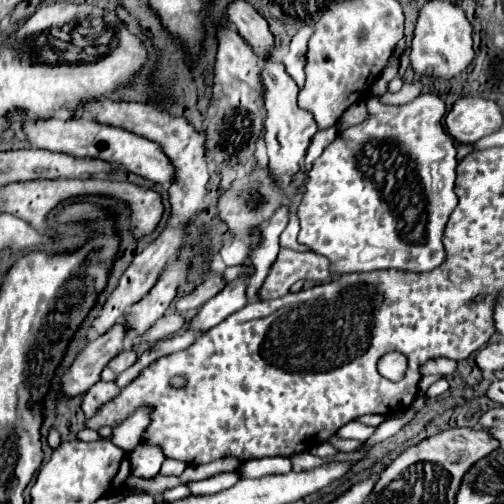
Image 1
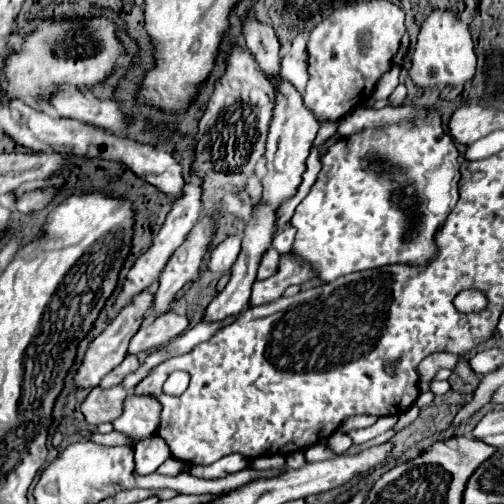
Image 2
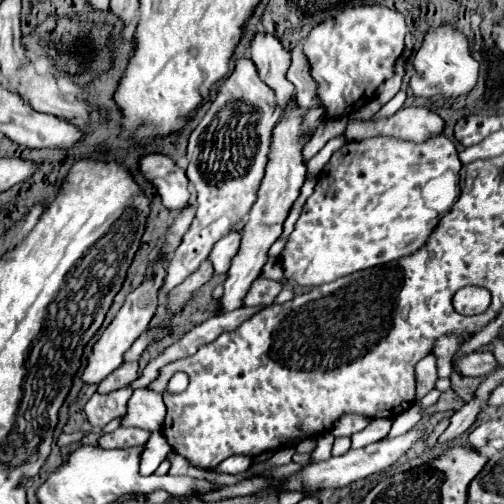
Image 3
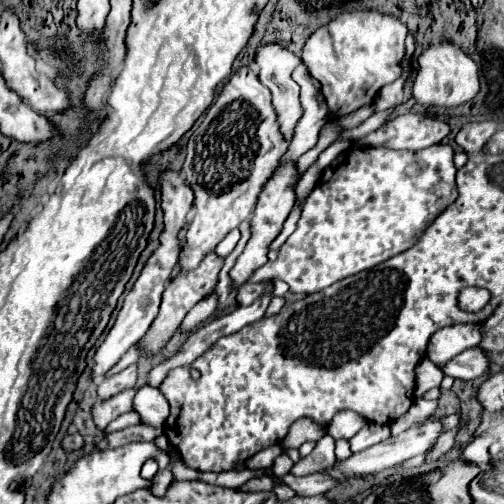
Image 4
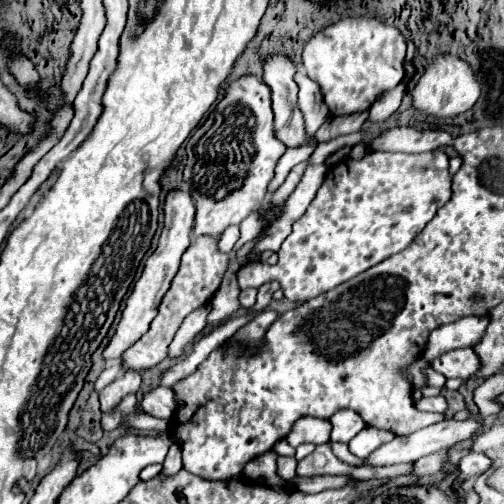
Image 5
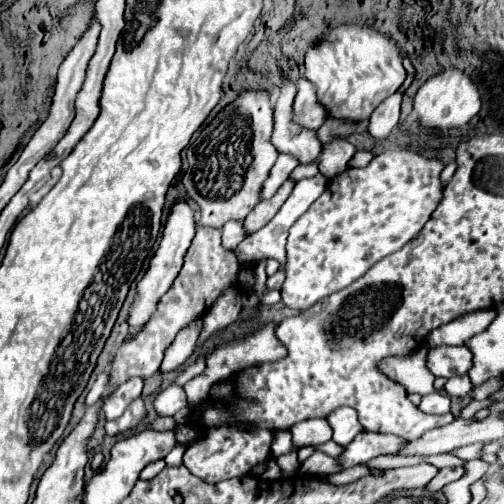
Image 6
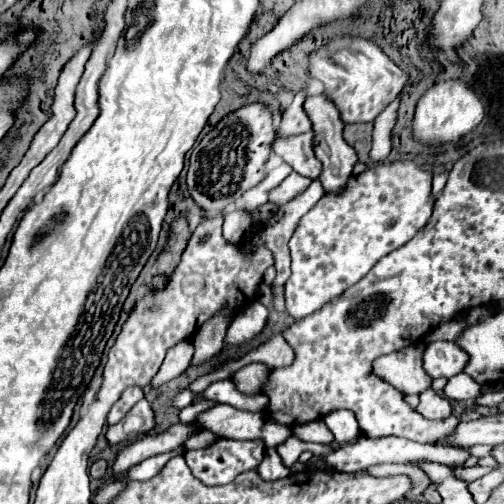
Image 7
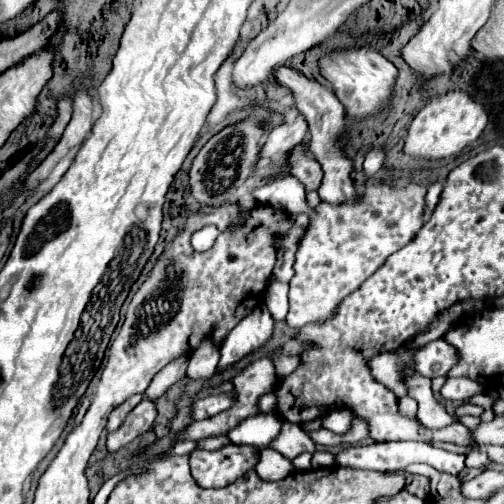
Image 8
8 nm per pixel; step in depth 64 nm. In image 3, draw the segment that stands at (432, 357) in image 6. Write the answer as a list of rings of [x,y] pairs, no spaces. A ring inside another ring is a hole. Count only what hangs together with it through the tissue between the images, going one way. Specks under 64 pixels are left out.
[[[472,352],[454,364],[462,376],[486,376],[496,370],[496,366],[498,362],[492,352]]]

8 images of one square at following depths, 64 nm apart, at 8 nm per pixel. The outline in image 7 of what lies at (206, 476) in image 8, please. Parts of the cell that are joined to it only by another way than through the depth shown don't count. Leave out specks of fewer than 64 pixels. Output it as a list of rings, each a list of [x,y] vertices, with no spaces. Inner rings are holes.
[[[218,438],[212,446],[200,448],[200,450],[188,450],[184,454],[184,460],[192,474],[204,482],[206,486],[218,486],[232,482],[238,474],[256,470],[264,458],[264,442],[262,440],[232,440],[232,438]]]

